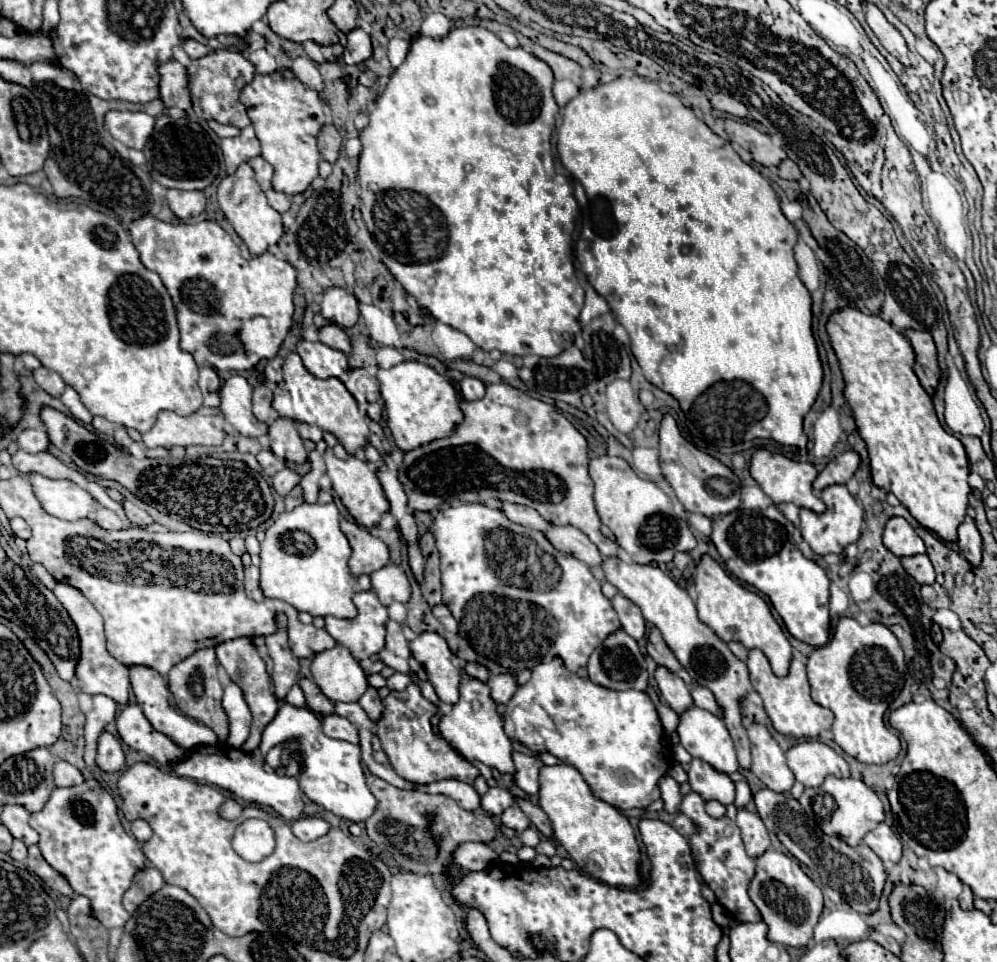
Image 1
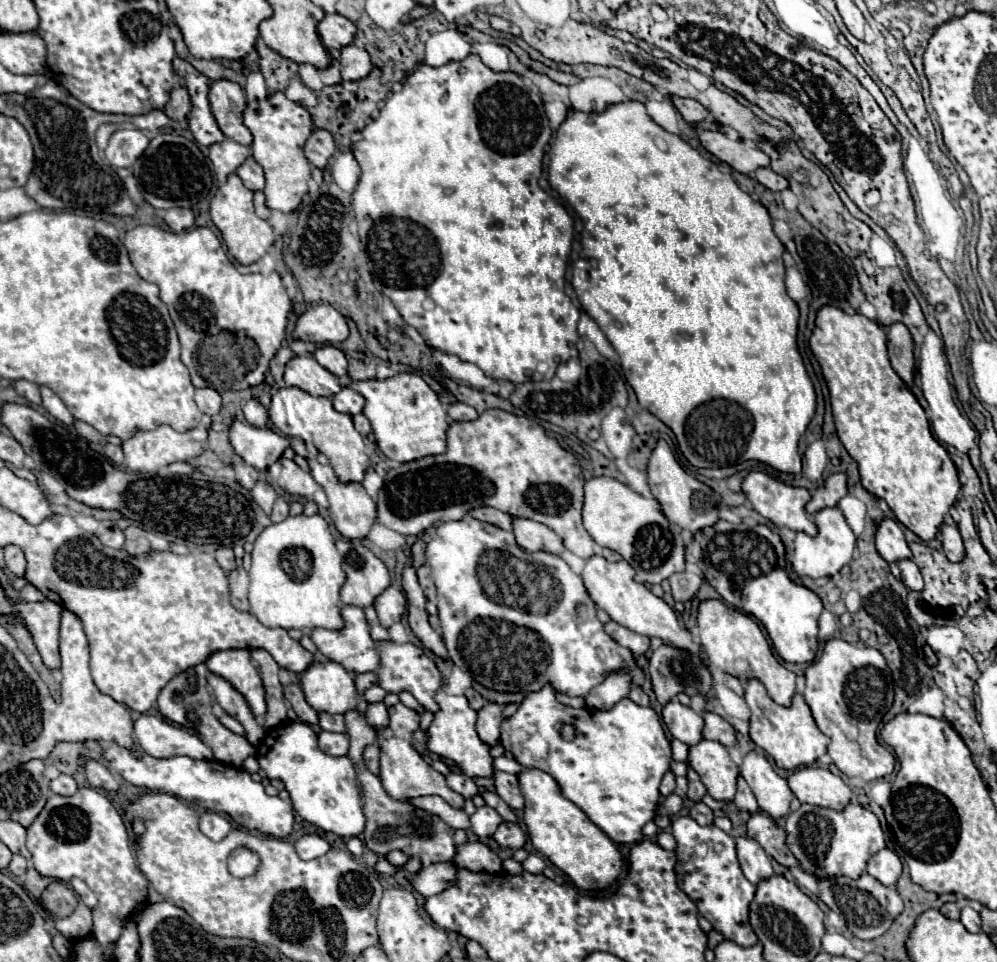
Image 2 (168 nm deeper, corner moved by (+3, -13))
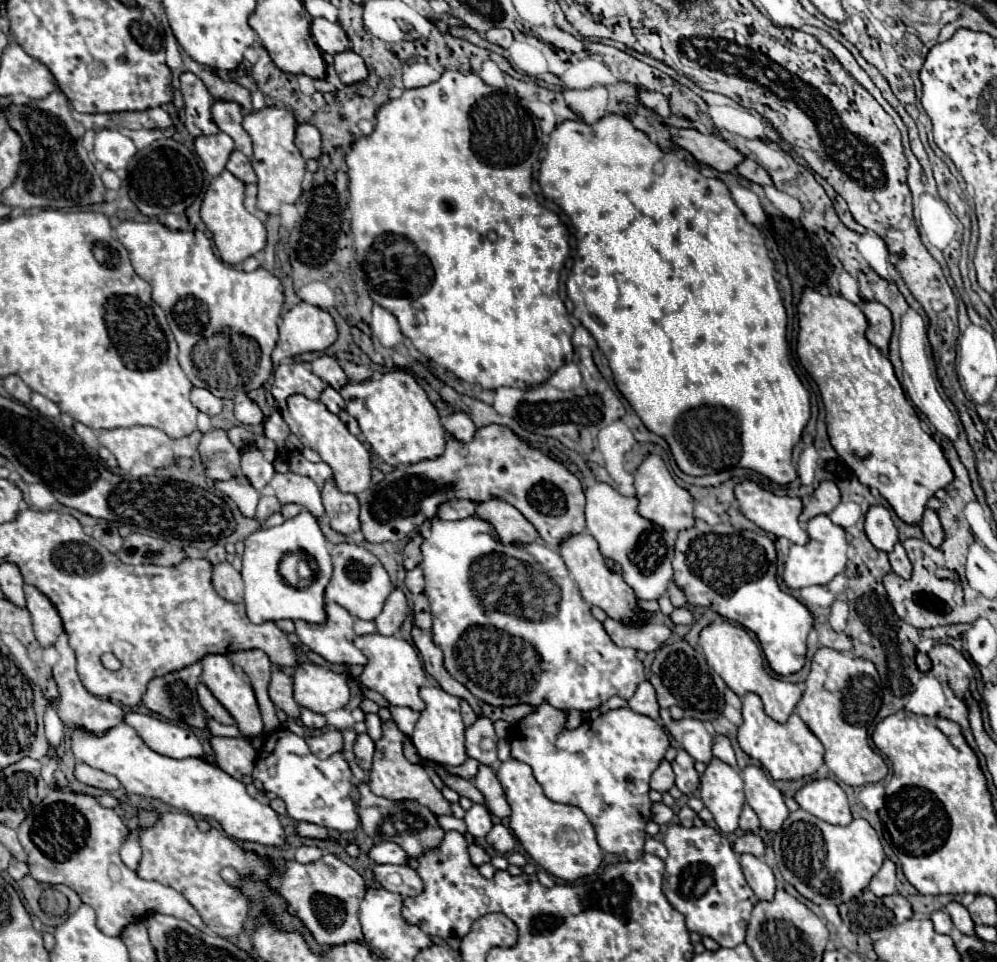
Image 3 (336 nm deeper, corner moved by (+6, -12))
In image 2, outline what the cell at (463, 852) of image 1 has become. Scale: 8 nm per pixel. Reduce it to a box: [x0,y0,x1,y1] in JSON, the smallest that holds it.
[412,862,458,898]

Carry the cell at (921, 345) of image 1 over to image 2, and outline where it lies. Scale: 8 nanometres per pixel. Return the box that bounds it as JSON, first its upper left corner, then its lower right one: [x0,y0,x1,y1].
[888,322,916,386]

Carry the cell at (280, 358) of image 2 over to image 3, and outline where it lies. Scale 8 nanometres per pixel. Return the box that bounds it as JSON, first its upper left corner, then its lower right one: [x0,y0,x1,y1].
[273,301,337,363]

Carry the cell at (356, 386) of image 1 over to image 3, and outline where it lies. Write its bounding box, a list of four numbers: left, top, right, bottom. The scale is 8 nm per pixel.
[321,387,345,413]

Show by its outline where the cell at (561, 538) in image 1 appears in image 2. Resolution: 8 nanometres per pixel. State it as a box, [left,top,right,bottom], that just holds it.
[514,518,566,556]

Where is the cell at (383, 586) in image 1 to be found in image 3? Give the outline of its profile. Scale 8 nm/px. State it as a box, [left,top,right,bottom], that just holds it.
[375,589,407,635]

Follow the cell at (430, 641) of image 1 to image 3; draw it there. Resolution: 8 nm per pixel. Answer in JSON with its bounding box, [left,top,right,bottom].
[355,633,425,711]

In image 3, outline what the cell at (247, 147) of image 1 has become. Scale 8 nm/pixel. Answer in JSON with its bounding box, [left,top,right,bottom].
[195,133,233,177]

